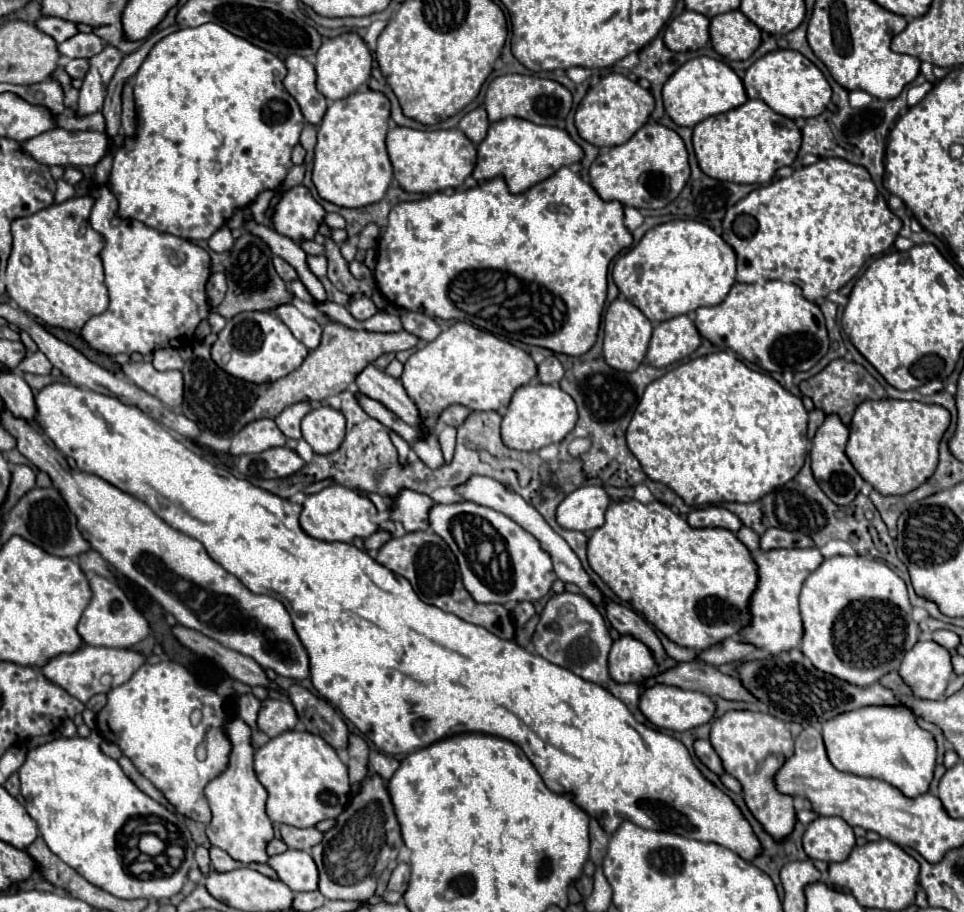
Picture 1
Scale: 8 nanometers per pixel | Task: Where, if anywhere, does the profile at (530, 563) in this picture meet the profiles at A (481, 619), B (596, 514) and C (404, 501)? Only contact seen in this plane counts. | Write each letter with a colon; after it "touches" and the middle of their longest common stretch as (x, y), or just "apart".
A: touches (461, 574)
B: apart
C: touches (427, 517)

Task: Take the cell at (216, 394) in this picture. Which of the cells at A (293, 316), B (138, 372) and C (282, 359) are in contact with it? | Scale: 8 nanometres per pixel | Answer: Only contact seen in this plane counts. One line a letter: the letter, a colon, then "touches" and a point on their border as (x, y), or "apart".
A: touches (320, 341)
B: touches (183, 389)
C: touches (247, 380)

